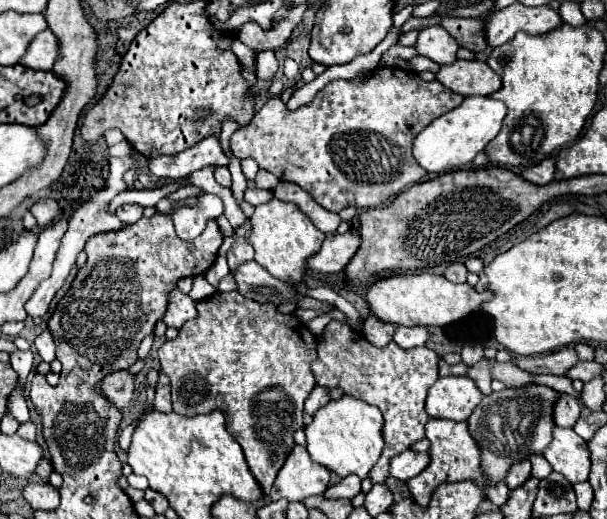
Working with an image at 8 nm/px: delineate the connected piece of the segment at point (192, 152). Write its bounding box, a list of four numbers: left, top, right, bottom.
[147,137,229,177]

